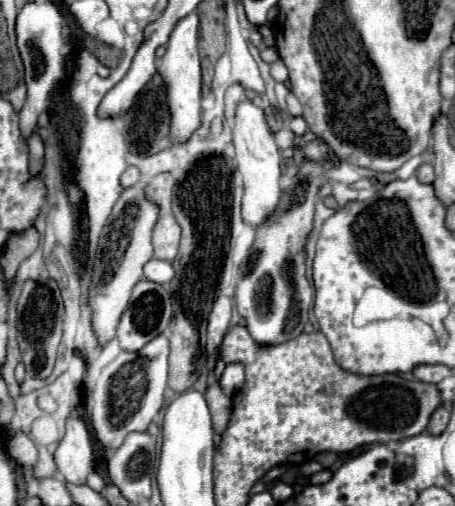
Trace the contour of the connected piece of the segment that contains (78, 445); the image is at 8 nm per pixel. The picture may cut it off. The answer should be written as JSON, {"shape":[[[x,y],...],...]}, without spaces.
{"shape":[[[76,414],[66,422],[66,434],[54,454],[58,470],[70,484],[86,484],[86,476],[92,472],[94,448],[92,434],[86,422]]]}

